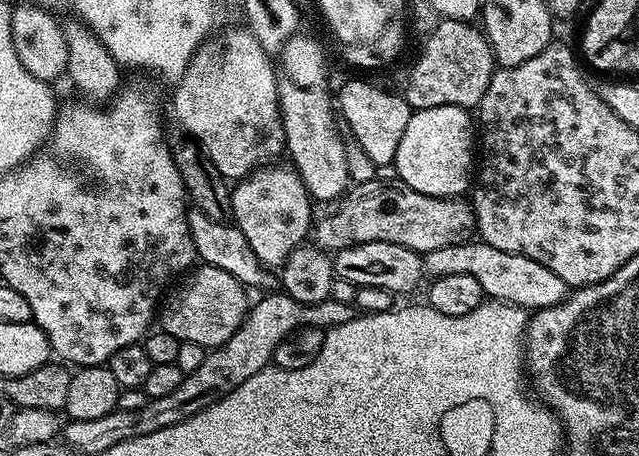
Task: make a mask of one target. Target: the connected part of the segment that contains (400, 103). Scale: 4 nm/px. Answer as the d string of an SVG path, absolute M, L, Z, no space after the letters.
M348 80L345 82L344 85L340 88L340 96L338 92L338 112L339 115L342 117L343 123L346 125L348 123L348 128L352 131L352 136L356 139L356 144L358 147L361 148L362 151L365 152L366 155L369 156L370 159L373 160L376 164L388 164L391 165L396 158L396 151L398 150L398 142L402 142L402 134L406 130L406 122L410 122L410 118L412 117L413 109L408 104L408 101L404 99L403 95L397 94L396 96L392 92L387 92L384 88L379 88L376 84L367 84L364 80Z

